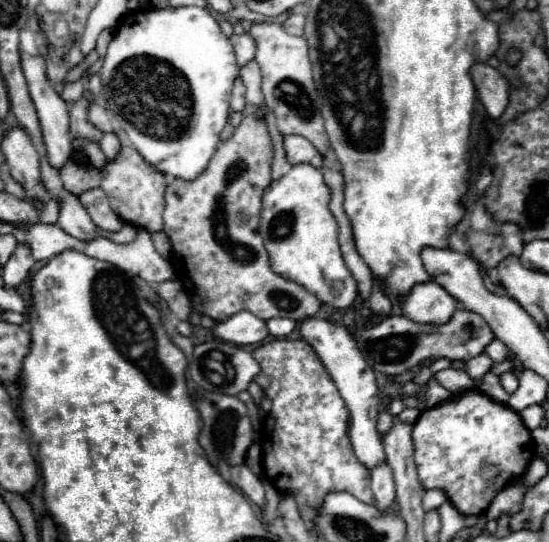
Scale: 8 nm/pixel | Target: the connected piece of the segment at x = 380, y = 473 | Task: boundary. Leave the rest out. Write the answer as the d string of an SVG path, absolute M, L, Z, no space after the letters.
M381 463L379 467L375 467L375 471L371 471L371 487L377 499L377 509L379 511L387 511L391 509L393 501L395 501L395 483L393 483L393 475L391 475L391 467L387 463Z

